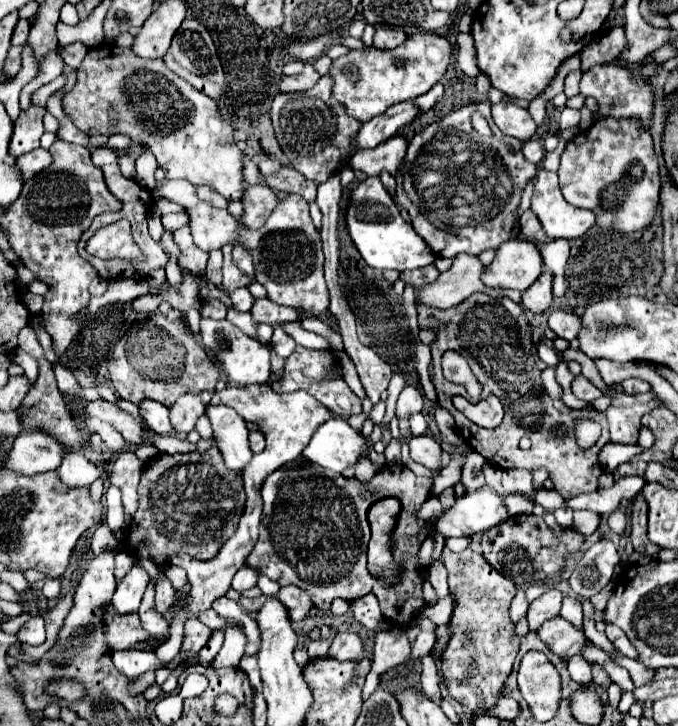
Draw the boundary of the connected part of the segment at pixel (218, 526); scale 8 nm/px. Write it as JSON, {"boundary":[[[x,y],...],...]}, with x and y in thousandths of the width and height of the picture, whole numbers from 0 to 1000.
{"boundary":[[[319,616],[304,624],[233,627],[212,640],[206,660],[206,693],[186,726],[183,756],[195,770],[224,770],[230,778],[248,778],[248,770],[274,762],[292,773],[319,764],[333,742],[348,731],[360,701],[357,657],[330,643]]]}

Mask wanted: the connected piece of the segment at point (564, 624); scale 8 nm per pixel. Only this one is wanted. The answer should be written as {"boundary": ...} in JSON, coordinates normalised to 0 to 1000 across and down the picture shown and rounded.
{"boundary":[[[817,850],[794,866],[794,877],[808,888],[814,899],[820,899],[829,910],[838,910],[847,902],[858,902],[864,891],[861,866],[847,864],[841,855],[829,850]]]}

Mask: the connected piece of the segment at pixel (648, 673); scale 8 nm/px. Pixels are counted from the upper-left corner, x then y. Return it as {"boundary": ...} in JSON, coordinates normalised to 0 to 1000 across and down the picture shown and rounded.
{"boundary":[[[914,902],[912,916],[923,919],[923,921],[929,924],[929,933],[932,933],[932,938],[935,938],[938,946],[959,941],[959,938],[965,935],[965,930],[968,930],[968,921],[956,921],[950,913],[935,910],[935,908],[926,908],[926,905],[920,905],[920,902]]]}

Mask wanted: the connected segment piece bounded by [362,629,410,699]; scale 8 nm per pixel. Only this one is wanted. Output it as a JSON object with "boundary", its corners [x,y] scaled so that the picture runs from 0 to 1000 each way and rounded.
{"boundary":[[[555,869],[555,886],[552,886],[552,908],[549,908],[549,924],[540,933],[534,963],[540,963],[558,944],[563,927],[575,924],[587,913],[599,910],[605,902],[605,886],[602,877],[590,869]]]}

